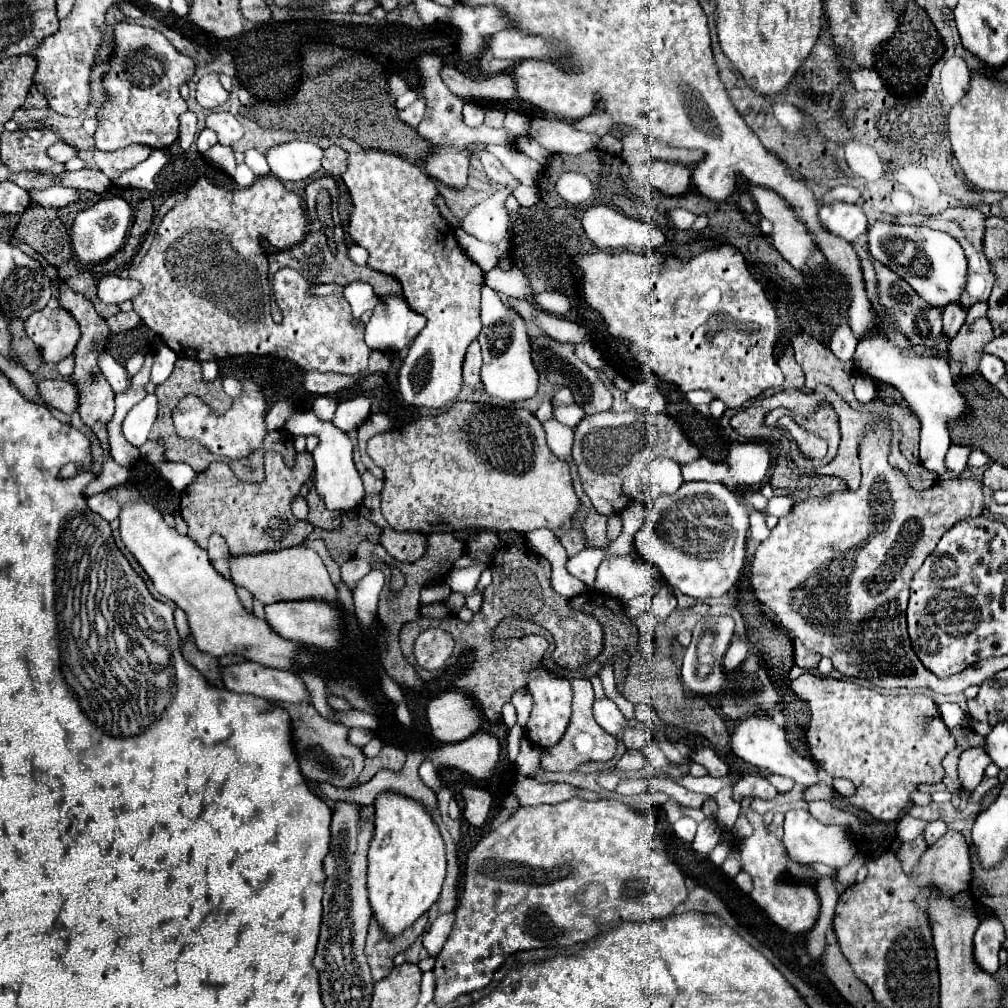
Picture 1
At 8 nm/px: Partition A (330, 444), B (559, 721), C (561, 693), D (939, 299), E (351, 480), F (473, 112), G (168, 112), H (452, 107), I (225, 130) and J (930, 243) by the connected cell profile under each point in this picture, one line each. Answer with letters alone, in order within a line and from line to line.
A E
B C
D J
F
G
H
I

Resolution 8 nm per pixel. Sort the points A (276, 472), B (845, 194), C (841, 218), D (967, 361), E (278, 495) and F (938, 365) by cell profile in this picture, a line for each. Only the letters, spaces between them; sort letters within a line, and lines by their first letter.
A E
B
C
D
F

